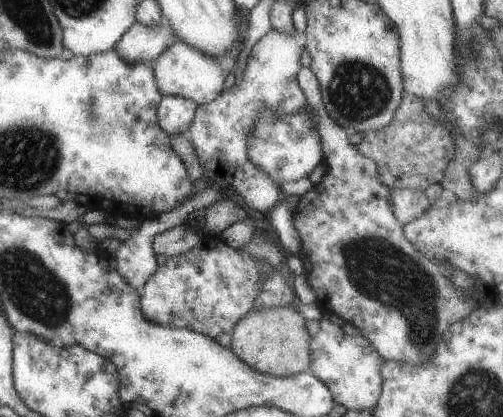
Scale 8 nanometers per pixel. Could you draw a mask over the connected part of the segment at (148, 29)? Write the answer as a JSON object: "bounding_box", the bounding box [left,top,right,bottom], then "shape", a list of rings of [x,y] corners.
{"bounding_box":[115,18,175,62],"shape":[[[164,18],[159,24],[150,26],[135,22],[119,40],[115,50],[129,62],[154,62],[174,38],[175,32]]]}

